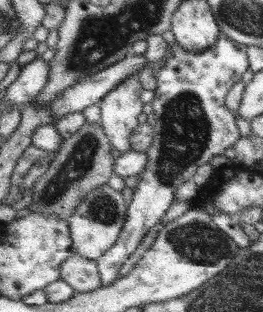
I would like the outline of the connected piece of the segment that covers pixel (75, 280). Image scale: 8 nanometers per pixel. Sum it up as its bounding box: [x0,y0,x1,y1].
[62,251,104,295]

